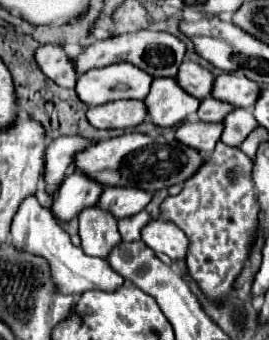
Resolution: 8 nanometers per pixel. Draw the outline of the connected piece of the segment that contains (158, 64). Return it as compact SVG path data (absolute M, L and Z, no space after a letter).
M143 29L137 33L123 33L123 35L117 35L113 39L97 41L97 43L89 45L83 55L75 57L75 65L77 65L77 73L81 75L93 67L105 67L111 63L127 61L127 63L133 63L139 69L147 71L153 77L175 77L177 69L185 57L185 51L187 51L187 45L181 39L177 39L175 35L163 33L163 31Z

